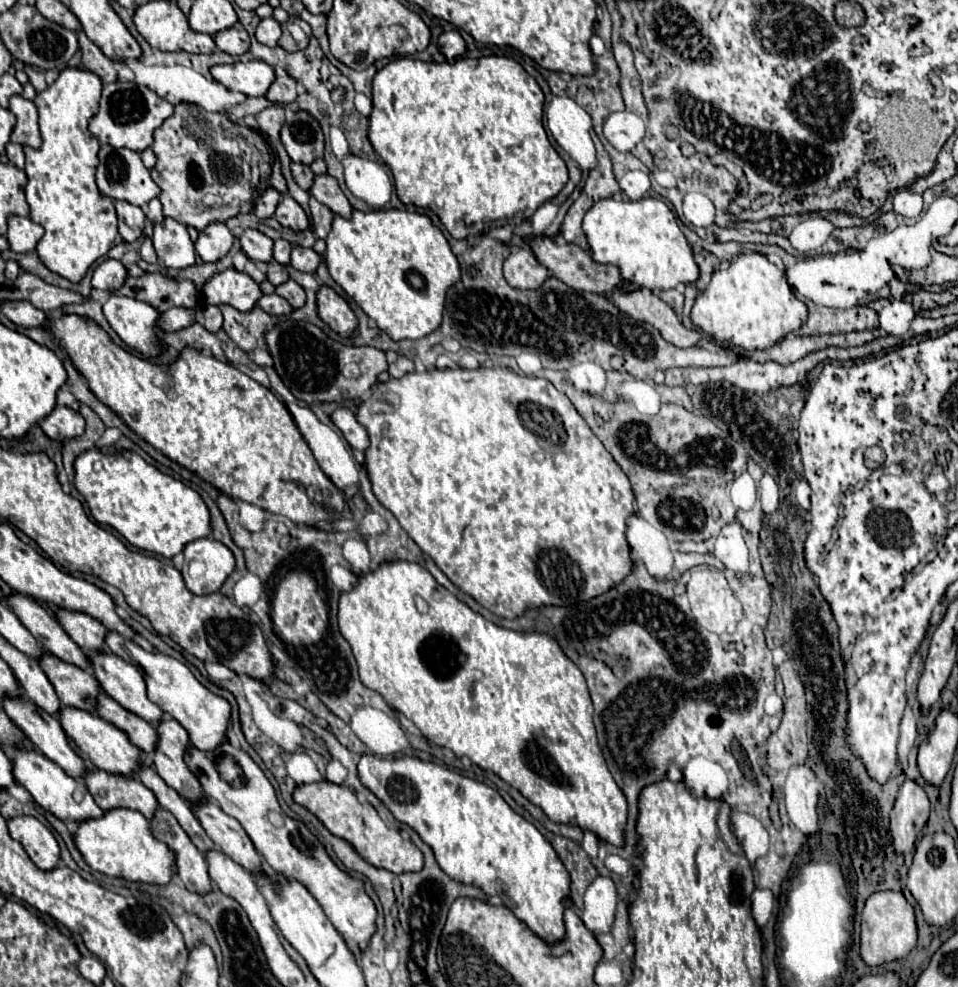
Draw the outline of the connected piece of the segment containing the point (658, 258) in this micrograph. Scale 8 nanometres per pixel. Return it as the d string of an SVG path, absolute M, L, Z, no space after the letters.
M643 197L639 201L615 201L615 199L597 201L583 219L583 231L591 245L591 253L593 253L591 257L595 257L595 261L599 263L619 267L623 277L627 277L627 281L639 287L647 287L647 289L661 287L663 291L667 291L677 287L679 283L685 283L685 285L693 283L699 277L699 267L693 259L693 251L683 231L677 227L673 211L661 199Z

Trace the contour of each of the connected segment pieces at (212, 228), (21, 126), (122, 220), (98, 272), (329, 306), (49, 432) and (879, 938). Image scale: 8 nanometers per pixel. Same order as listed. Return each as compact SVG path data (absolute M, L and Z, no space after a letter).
M209 225L203 233L199 233L195 251L205 263L215 263L231 251L233 241L235 237L227 225Z
M15 95L15 97L11 97L9 109L17 117L17 125L13 129L11 143L39 149L41 147L41 135L39 135L39 125L37 125L37 109L35 109L33 101L27 101L21 95Z
M117 201L115 209L117 209L117 219L119 219L119 235L123 237L123 241L133 243L141 239L145 223L147 223L143 209L127 201Z
M105 259L93 273L93 287L103 291L117 291L127 281L127 267L117 259Z
M321 287L317 295L319 317L341 337L355 337L357 335L357 317L333 289Z
M59 405L39 425L49 439L61 441L61 443L69 441L69 439L75 439L75 437L83 435L83 431L85 431L83 417L79 413L75 413L73 409L59 407Z
M877 891L867 897L861 919L861 957L867 965L883 965L903 959L917 943L917 925L913 905L901 891Z

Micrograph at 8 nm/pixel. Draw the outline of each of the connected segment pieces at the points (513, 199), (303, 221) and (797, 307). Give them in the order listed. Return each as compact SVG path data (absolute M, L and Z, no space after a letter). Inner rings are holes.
M497 55L475 59L463 57L453 63L425 62L403 57L385 65L381 71L377 71L373 79L373 111L369 115L369 141L375 153L379 155L379 159L385 165L389 165L395 179L395 191L399 201L405 205L421 207L421 209L431 209L433 213L439 215L441 223L447 227L451 237L467 239L471 235L481 235L483 231L495 229L505 223L517 225L517 221L521 223L529 219L545 201L553 199L567 183L567 165L549 143L541 119L543 119L543 91L537 85L537 81L511 57L497 57Z
M283 197L283 199L281 199L279 209L275 211L275 219L277 219L283 227L287 227L287 229L291 229L291 231L295 231L295 233L305 231L305 229L309 227L309 219L307 219L305 211L303 211L301 205L299 205L295 199L291 199L291 197Z
M743 253L725 269L713 273L709 287L697 295L691 309L691 321L703 333L719 341L729 341L735 347L743 347L747 351L767 349L787 333L805 325L807 305L795 297L785 271L767 261L761 253Z

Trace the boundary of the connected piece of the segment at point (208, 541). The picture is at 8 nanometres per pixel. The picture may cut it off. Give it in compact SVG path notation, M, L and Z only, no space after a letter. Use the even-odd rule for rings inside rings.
M203 537L187 543L183 555L185 555L185 565L181 573L185 585L195 595L207 595L219 591L223 581L235 569L233 553L213 537ZM187 565L190 577L187 575Z

